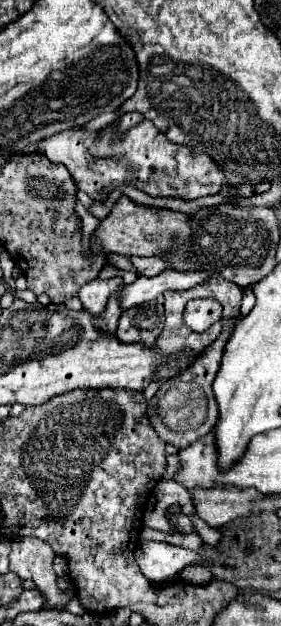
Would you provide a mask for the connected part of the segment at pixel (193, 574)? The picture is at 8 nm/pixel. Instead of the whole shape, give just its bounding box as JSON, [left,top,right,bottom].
[180,564,212,584]

